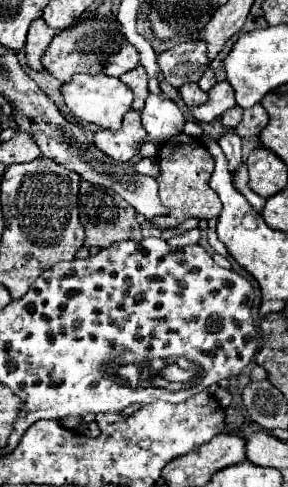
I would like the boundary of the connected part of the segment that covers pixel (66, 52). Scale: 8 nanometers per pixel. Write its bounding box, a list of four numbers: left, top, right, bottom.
[43,20,127,82]

